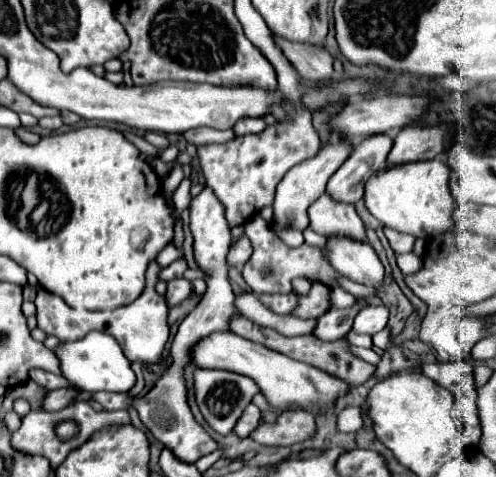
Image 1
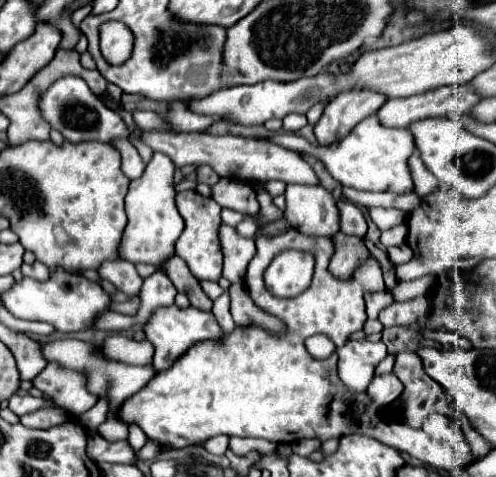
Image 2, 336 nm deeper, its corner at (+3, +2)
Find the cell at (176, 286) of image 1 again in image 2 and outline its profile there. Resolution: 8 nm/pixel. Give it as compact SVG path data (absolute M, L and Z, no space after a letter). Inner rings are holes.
M114 260L114 262L104 262L98 270L98 274L104 280L110 280L114 286L118 286L124 294L136 296L140 294L144 278L136 272L134 264L128 260Z

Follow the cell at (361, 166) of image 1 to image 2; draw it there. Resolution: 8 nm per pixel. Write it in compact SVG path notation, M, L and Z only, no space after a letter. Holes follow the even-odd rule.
M442 86L426 94L416 94L408 98L386 100L378 110L380 124L388 128L408 128L416 120L446 116L448 114L468 114L468 110L480 100L480 96L468 86Z

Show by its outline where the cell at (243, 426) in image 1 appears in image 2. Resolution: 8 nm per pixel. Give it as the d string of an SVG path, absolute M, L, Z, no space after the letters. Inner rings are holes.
M220 434L220 436L214 436L212 440L206 440L206 442L204 442L204 448L206 448L210 454L224 454L224 452L228 450L228 440L230 440L230 436Z

